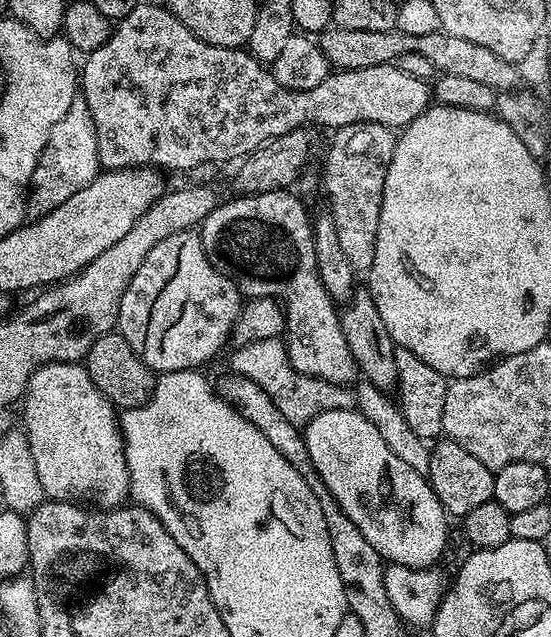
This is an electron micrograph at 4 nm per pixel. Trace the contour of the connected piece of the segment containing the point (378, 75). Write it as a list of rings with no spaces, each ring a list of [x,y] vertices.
[[[397,64],[393,65],[381,65],[380,67],[364,67],[363,69],[340,69],[337,71],[331,71],[329,75],[324,79],[324,83],[320,83],[316,87],[312,87],[312,91],[292,91],[291,89],[285,89],[284,86],[280,87],[280,91],[284,91],[286,99],[274,99],[274,131],[272,131],[272,137],[279,137],[284,135],[288,131],[293,129],[301,129],[303,127],[311,127],[310,125],[332,125],[331,127],[339,127],[350,124],[364,123],[378,123],[384,127],[393,131],[401,131],[406,128],[407,125],[412,123],[412,119],[416,119],[426,109],[429,109],[432,104],[432,89],[426,81],[416,79],[416,75],[407,75],[404,71],[400,71]]]

